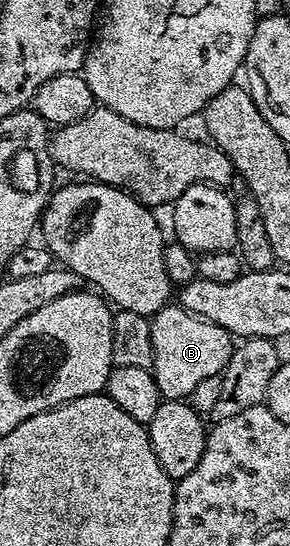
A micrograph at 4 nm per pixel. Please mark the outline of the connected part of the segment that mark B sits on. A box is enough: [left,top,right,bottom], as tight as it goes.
[150,302,236,400]

